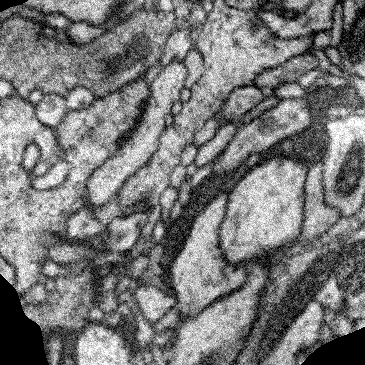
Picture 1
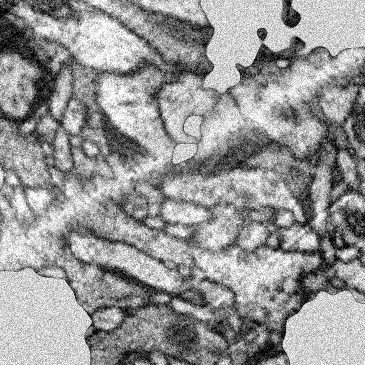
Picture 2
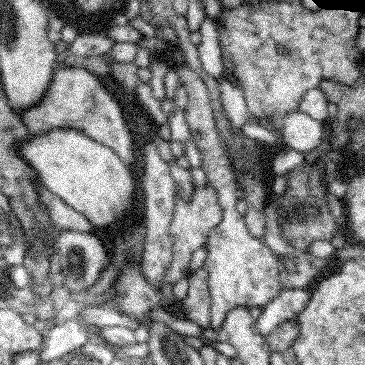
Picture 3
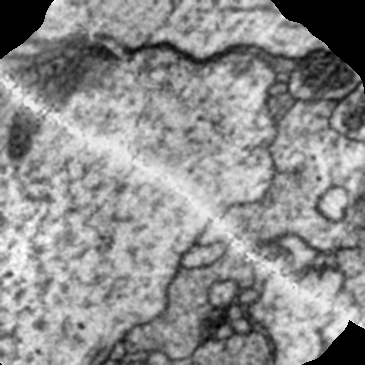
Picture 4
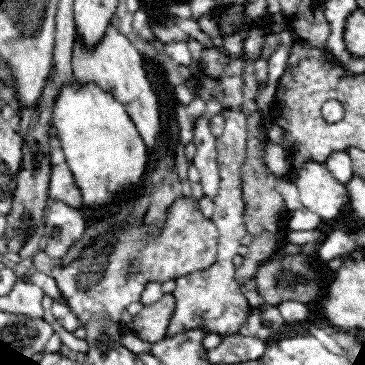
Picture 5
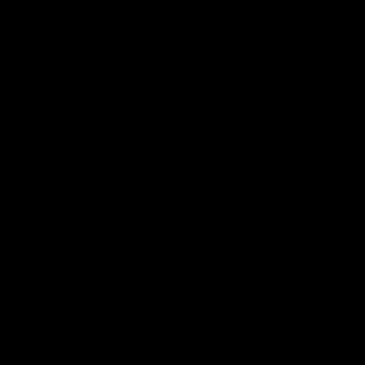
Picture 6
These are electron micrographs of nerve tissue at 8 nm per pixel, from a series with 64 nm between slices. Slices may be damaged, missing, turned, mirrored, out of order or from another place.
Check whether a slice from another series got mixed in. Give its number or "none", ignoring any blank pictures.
4

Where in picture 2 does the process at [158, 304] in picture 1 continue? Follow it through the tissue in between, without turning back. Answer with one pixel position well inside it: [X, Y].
[74, 117]

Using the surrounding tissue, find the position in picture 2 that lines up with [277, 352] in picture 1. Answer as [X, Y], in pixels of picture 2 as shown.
[158, 3]

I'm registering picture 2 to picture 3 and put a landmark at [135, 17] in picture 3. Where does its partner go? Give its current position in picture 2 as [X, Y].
[31, 128]

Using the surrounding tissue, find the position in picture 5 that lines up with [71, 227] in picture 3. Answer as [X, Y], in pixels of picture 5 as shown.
[65, 208]

